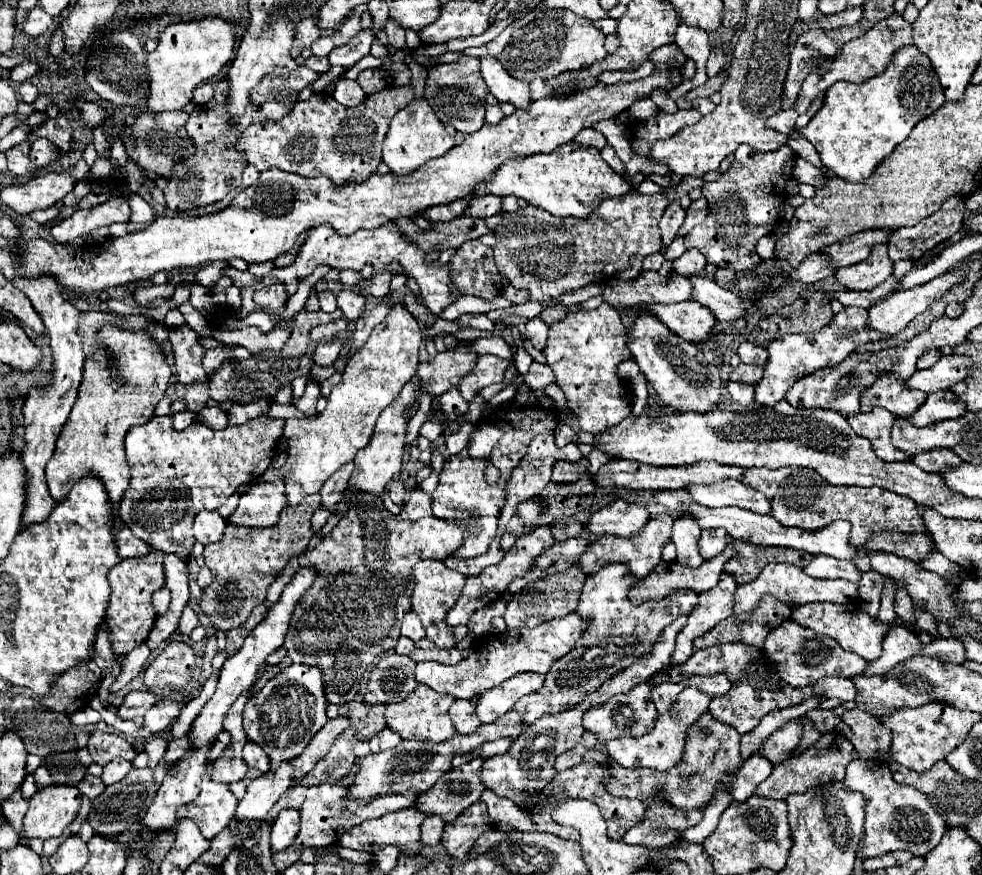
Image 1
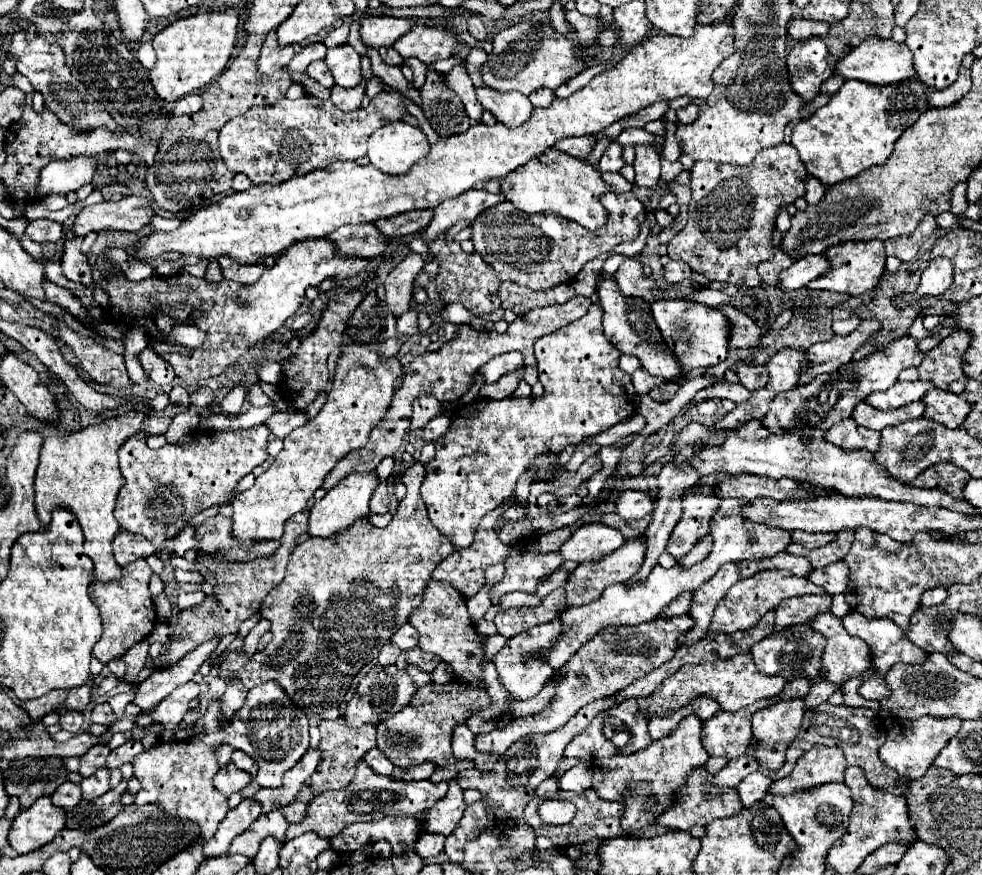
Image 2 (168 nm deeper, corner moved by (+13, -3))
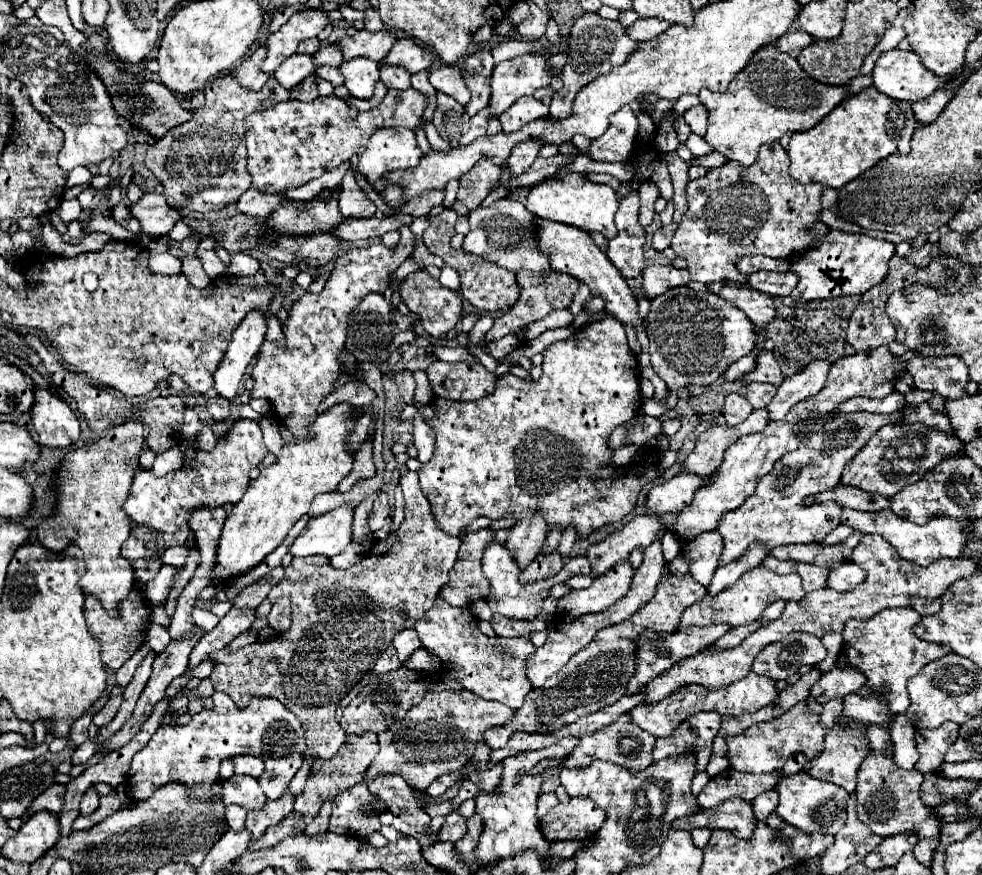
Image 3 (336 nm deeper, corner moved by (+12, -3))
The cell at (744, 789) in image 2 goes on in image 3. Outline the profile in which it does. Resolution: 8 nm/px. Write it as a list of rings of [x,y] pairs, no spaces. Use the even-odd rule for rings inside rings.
[[[768,790],[768,792],[760,794],[760,796],[754,800],[756,820],[766,820],[766,818],[776,810],[776,804],[778,804],[778,796],[776,796],[774,790]]]

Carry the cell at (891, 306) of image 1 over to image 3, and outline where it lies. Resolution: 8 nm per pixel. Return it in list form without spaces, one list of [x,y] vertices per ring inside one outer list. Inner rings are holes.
[[[814,360],[802,372],[786,378],[784,384],[778,388],[778,394],[768,404],[770,422],[782,420],[794,404],[798,404],[810,396],[816,396],[824,386],[828,370],[830,370],[828,362]]]

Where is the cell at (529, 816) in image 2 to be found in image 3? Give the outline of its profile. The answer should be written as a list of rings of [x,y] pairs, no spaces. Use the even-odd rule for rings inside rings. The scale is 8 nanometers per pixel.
[[[572,798],[568,804],[558,804],[552,808],[546,818],[540,822],[550,840],[568,840],[568,838],[588,838],[606,820],[602,808],[592,800]]]

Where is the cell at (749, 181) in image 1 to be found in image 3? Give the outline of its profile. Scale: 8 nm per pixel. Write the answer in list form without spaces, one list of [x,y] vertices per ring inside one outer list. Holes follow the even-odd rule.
[[[770,142],[770,144],[764,144],[760,148],[760,154],[756,158],[756,162],[752,166],[742,166],[742,164],[736,164],[736,162],[728,162],[724,164],[722,168],[710,168],[706,176],[702,178],[696,178],[696,180],[690,180],[688,186],[686,186],[686,198],[688,198],[688,210],[680,222],[680,226],[676,228],[674,232],[674,238],[672,238],[672,250],[678,254],[678,258],[684,258],[688,262],[688,270],[690,270],[690,276],[692,280],[698,280],[698,282],[714,282],[714,280],[728,280],[728,282],[734,282],[734,284],[744,284],[744,276],[738,276],[738,270],[736,270],[736,258],[738,256],[746,256],[746,254],[762,254],[762,256],[770,256],[770,258],[782,258],[782,260],[788,260],[792,258],[794,254],[800,254],[800,252],[806,252],[808,248],[814,246],[814,238],[812,234],[808,234],[810,228],[816,226],[816,222],[820,220],[820,212],[822,212],[822,190],[824,186],[822,184],[800,184],[796,182],[790,174],[788,174],[788,166],[790,166],[790,160],[788,160],[788,154],[784,152],[784,148],[778,144],[778,142]]]

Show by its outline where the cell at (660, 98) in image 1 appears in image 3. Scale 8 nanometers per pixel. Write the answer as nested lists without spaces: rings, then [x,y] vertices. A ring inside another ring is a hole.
[[[694,133],[690,134],[685,145],[695,157],[703,156],[714,151],[713,147],[710,146],[701,136]]]

